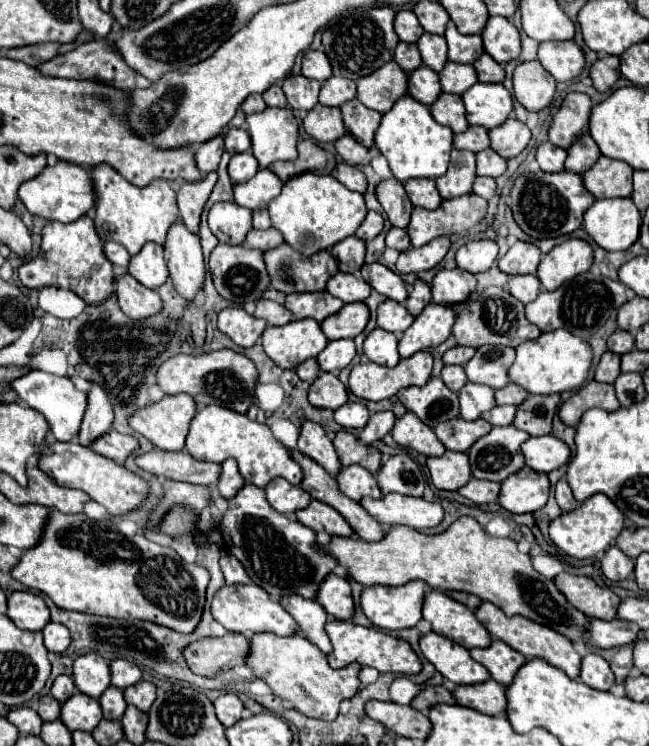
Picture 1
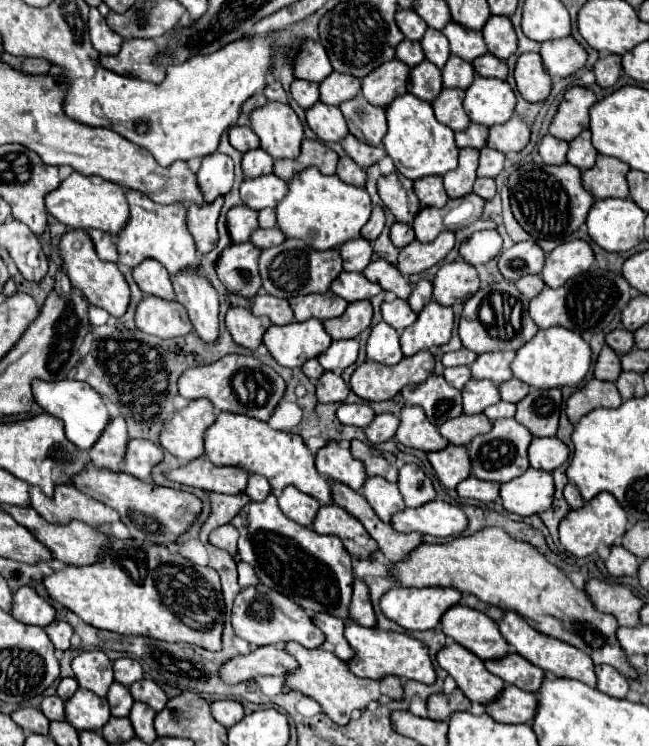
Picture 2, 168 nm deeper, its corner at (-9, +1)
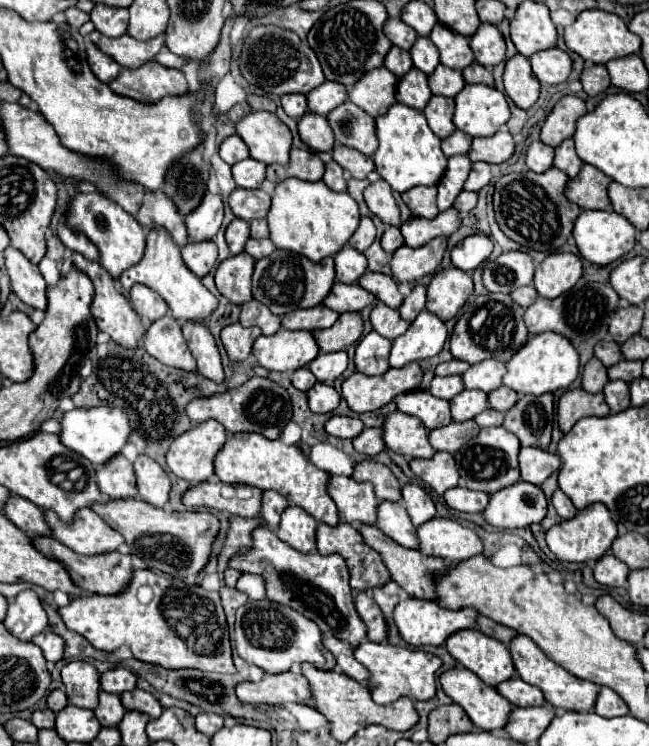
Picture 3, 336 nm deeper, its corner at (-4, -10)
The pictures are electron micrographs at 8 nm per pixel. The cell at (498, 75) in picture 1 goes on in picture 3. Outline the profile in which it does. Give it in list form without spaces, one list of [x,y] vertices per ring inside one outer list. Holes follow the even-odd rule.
[[[471,63],[467,69],[463,69],[463,77],[467,83],[485,83],[493,85],[493,75],[487,67],[481,67],[479,63]]]

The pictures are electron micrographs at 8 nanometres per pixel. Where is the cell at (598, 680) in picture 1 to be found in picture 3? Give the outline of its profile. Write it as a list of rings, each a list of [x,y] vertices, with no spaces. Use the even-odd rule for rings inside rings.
[[[601,687],[599,697],[597,697],[597,705],[595,705],[595,713],[601,715],[601,717],[609,717],[611,719],[611,717],[627,715],[629,713],[629,707],[609,687]]]

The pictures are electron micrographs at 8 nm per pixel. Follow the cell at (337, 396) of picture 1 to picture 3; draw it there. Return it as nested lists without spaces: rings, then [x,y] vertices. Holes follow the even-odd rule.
[[[319,381],[309,389],[307,397],[309,397],[309,409],[313,413],[331,413],[341,401],[341,395],[335,391],[335,387]]]

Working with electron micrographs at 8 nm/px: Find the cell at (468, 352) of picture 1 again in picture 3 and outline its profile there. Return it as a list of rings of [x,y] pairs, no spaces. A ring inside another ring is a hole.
[[[451,359],[447,363],[437,365],[435,375],[463,375],[467,369],[469,369],[469,363],[459,361],[459,359]]]

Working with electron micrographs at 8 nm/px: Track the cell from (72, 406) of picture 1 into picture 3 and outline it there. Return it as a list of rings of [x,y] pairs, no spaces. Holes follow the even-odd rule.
[[[93,407],[93,409],[71,409],[61,417],[61,443],[75,453],[89,459],[93,465],[105,465],[113,455],[119,455],[131,435],[131,423],[125,411],[119,407]]]

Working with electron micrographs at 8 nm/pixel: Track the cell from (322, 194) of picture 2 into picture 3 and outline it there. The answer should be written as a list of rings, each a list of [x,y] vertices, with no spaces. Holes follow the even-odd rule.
[[[295,177],[275,185],[271,195],[271,209],[267,213],[271,241],[275,247],[305,255],[315,263],[341,251],[359,227],[359,219],[359,207],[349,193],[335,193],[323,181],[311,183]]]

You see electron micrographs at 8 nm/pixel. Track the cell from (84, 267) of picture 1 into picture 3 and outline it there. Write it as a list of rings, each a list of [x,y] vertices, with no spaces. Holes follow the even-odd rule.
[[[73,255],[73,265],[77,269],[81,269],[83,273],[87,273],[95,285],[95,299],[93,299],[93,305],[91,305],[91,313],[95,317],[95,323],[99,327],[99,331],[105,331],[117,345],[121,347],[137,347],[141,341],[143,341],[143,335],[145,335],[145,327],[139,319],[139,315],[133,311],[133,307],[127,303],[127,299],[117,291],[113,279],[109,277],[109,273],[97,263],[97,261],[91,261],[91,259],[85,259],[83,255]]]

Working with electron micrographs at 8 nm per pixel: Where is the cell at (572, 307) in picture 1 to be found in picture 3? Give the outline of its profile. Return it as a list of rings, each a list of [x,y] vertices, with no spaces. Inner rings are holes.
[[[581,279],[573,289],[559,295],[557,299],[537,297],[533,305],[525,309],[525,325],[531,335],[543,331],[555,331],[567,337],[569,341],[585,341],[595,335],[611,317],[611,313],[619,307],[619,295],[611,285],[605,283],[589,283]]]

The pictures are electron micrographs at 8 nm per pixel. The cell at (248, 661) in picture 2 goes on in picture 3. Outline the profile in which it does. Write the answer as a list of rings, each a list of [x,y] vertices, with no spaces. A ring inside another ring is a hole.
[[[287,671],[279,675],[267,673],[259,683],[241,683],[235,689],[243,703],[281,707],[287,703],[307,703],[311,699],[311,687],[299,673]]]

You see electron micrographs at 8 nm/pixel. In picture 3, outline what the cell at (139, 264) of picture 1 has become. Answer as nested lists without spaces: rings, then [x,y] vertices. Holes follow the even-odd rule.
[[[135,285],[131,289],[131,303],[133,303],[133,309],[139,313],[139,317],[143,317],[145,321],[153,323],[153,321],[167,315],[165,301],[155,291],[151,291],[149,287]]]

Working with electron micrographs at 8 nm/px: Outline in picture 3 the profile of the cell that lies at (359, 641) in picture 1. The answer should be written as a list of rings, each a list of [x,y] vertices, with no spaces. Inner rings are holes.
[[[363,641],[355,649],[355,657],[361,665],[365,665],[371,673],[369,679],[369,691],[375,703],[387,705],[397,701],[399,697],[411,697],[415,701],[427,701],[435,695],[435,673],[443,665],[443,661],[437,655],[419,651],[419,649],[407,649],[407,647],[395,647],[391,643],[373,643]]]

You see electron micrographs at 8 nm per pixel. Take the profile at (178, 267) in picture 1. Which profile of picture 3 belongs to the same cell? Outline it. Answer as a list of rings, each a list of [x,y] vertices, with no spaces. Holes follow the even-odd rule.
[[[183,323],[183,335],[185,335],[191,355],[197,361],[199,373],[215,383],[223,383],[225,375],[223,375],[223,367],[221,367],[221,357],[219,357],[215,339],[209,333],[207,325]]]

